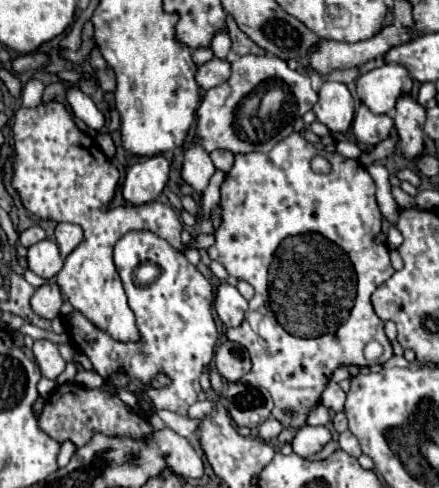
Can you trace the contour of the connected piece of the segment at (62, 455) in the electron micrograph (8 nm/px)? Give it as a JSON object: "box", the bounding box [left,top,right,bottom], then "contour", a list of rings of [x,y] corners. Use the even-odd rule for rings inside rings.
{"box":[57,441,76,468],"contour":[[[65,441],[61,444],[61,449],[57,459],[59,468],[65,467],[69,463],[75,450],[76,448],[71,441]]]}

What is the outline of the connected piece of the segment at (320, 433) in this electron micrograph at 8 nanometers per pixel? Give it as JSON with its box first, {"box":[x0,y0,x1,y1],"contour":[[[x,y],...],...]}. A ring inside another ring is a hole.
{"box":[293,426,331,458],"contour":[[[303,426],[293,440],[293,452],[301,458],[317,454],[331,440],[331,432],[325,426]]]}

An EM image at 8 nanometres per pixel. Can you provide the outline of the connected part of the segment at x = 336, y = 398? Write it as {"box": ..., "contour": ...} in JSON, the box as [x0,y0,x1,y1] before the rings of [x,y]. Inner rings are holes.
{"box":[321,382,346,412],"contour":[[[329,382],[327,384],[327,388],[325,388],[325,392],[323,392],[323,396],[321,396],[321,404],[325,406],[325,408],[329,408],[331,412],[341,412],[343,410],[343,404],[345,404],[346,393],[339,388],[339,384],[337,382]]]}

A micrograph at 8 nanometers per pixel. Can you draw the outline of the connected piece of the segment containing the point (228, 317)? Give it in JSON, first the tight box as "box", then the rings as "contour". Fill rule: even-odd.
{"box":[215,282,247,328],"contour":[[[227,282],[219,286],[215,296],[215,310],[227,328],[239,326],[243,322],[245,308],[247,308],[247,300],[237,292],[235,286],[229,286]]]}

